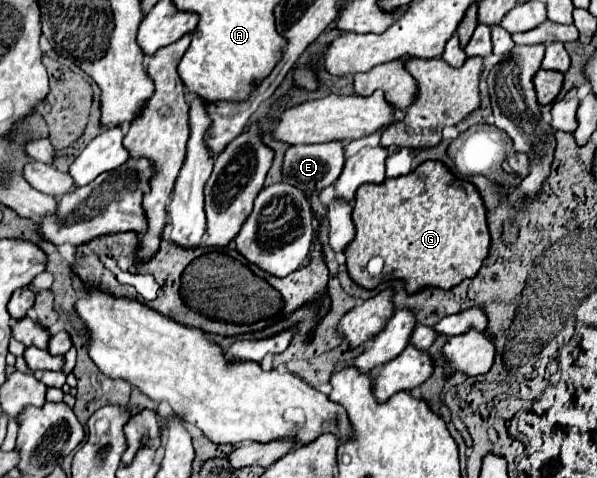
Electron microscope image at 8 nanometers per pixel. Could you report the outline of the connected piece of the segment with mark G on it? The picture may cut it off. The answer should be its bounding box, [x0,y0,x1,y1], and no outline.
[343,160,489,294]

